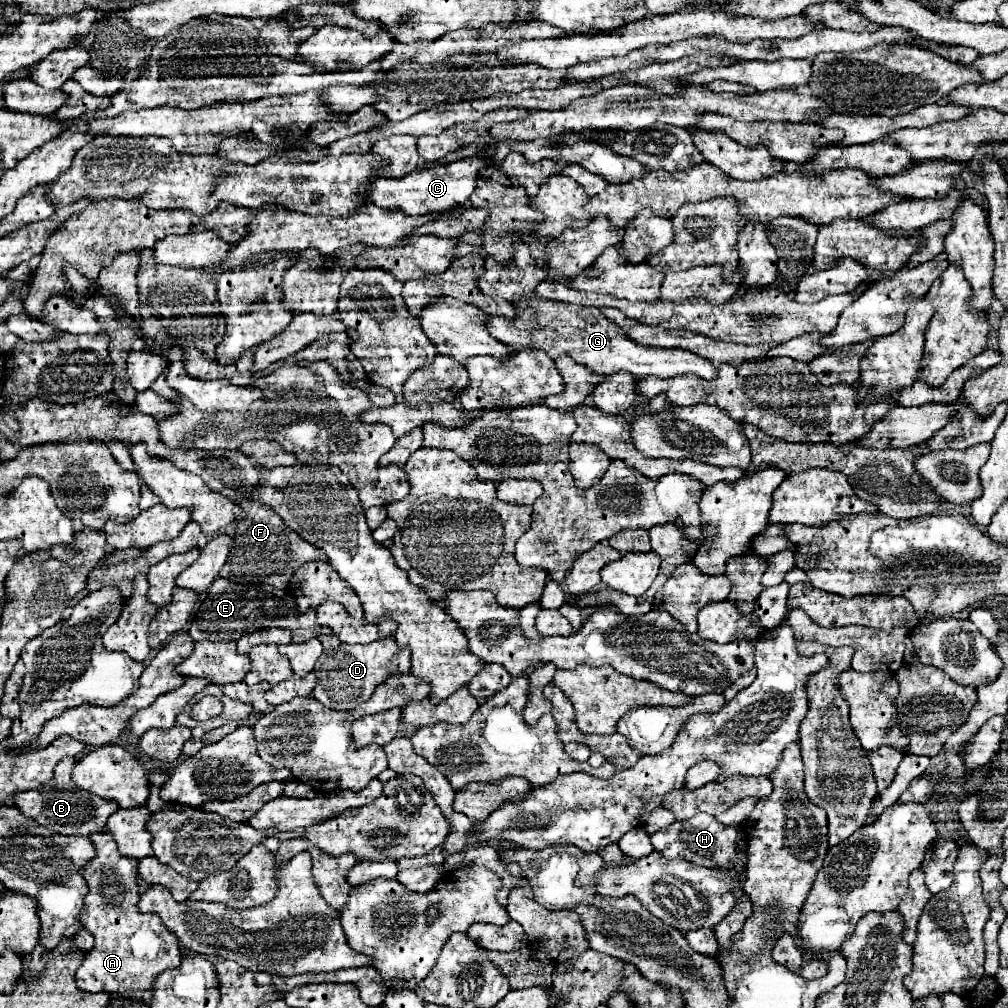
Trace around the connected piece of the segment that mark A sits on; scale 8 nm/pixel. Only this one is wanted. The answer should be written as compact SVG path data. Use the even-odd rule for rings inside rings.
M106 828L92 834L90 840L96 846L96 858L82 870L90 892L84 900L80 920L94 936L94 948L84 956L84 962L76 972L76 986L86 992L108 992L111 995L123 995L123 990L132 990L136 1000L150 1004L156 976L182 962L178 938L156 914L142 914L136 910L140 900L136 882L138 862L134 858L124 858L116 850L116 842Z

